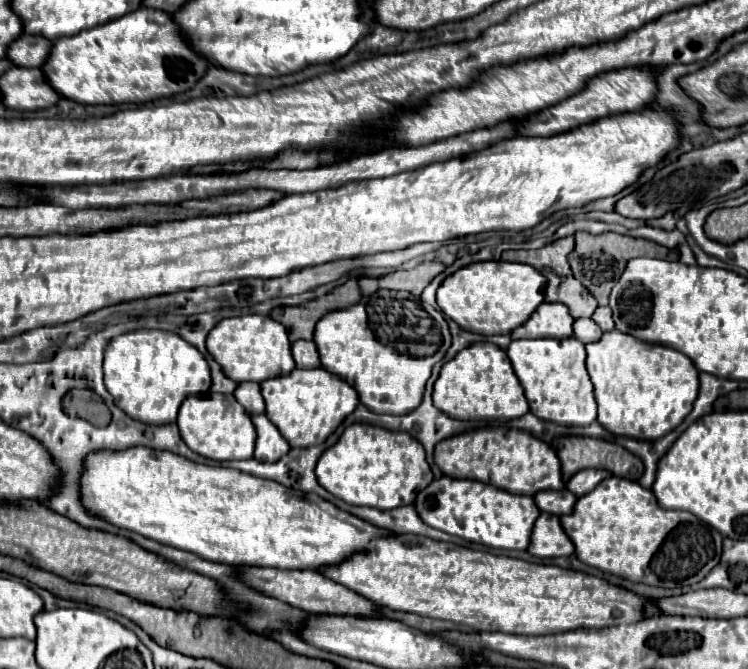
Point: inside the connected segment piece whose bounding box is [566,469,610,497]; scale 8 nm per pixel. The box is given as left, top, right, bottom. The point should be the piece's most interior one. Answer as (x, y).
(583, 482)

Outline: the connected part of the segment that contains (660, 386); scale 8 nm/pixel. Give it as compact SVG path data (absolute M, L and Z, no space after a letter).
M614 329L604 333L598 341L588 343L586 355L588 375L594 383L594 397L598 403L598 423L612 435L654 441L676 429L682 423L682 419L692 411L692 403L698 397L698 369L684 353L664 345L644 343L632 335Z

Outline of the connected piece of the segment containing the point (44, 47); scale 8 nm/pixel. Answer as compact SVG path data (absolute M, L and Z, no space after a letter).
M20 35L8 47L8 61L18 67L42 67L48 59L50 41L36 35Z

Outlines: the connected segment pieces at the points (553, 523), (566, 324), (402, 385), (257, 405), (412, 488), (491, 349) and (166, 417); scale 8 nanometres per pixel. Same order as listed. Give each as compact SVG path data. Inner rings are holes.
M540 513L536 519L536 525L532 529L528 553L540 559L550 557L568 557L574 553L574 545L560 527L560 521L556 515Z
M542 303L532 317L516 327L512 339L530 339L530 337L572 337L572 315L564 303Z
M380 289L370 299L326 313L316 325L314 343L322 367L348 381L368 409L404 415L420 405L432 365L450 347L450 331L442 313L426 313L412 293Z
M240 383L240 385L236 387L234 397L240 401L240 405L242 405L250 415L264 413L264 399L262 399L260 385L258 385L258 383Z
M364 423L350 425L338 443L322 453L316 465L316 477L326 491L342 501L384 511L410 505L412 497L434 479L420 441L410 433L382 431L382 427Z
M478 343L466 347L452 361L448 361L434 383L432 397L438 409L444 409L444 413L450 417L460 417L466 421L484 417L518 419L528 413L528 401L510 365L510 359L494 343Z
M140 329L132 331L120 337L114 337L104 353L104 385L108 393L114 397L116 407L120 407L126 415L130 415L136 421L150 423L150 425L162 425L162 423L174 423L178 415L180 403L188 395L200 395L210 391L210 367L204 359L204 355L184 341L180 335L160 329Z

